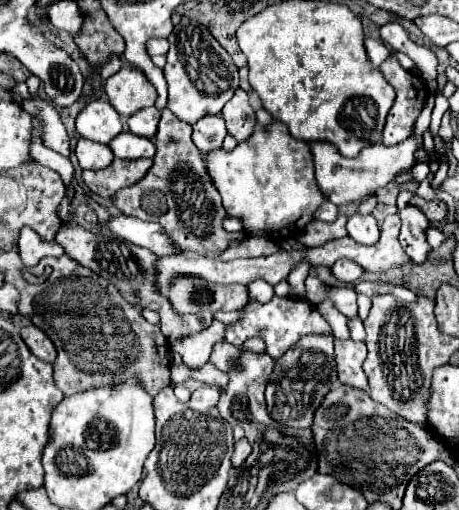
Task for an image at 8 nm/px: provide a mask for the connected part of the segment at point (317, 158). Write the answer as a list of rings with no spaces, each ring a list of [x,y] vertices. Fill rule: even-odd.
[[[430,94],[426,104],[414,125],[414,134],[394,146],[384,146],[384,144],[372,144],[362,148],[362,152],[356,158],[344,158],[334,144],[328,142],[312,142],[312,156],[314,156],[314,166],[316,166],[316,180],[324,196],[334,202],[336,206],[342,206],[346,202],[356,202],[364,200],[370,194],[374,194],[378,188],[386,186],[390,180],[394,180],[400,172],[410,170],[414,166],[414,152],[423,147],[422,134],[429,129],[431,113],[435,104],[434,94]]]

